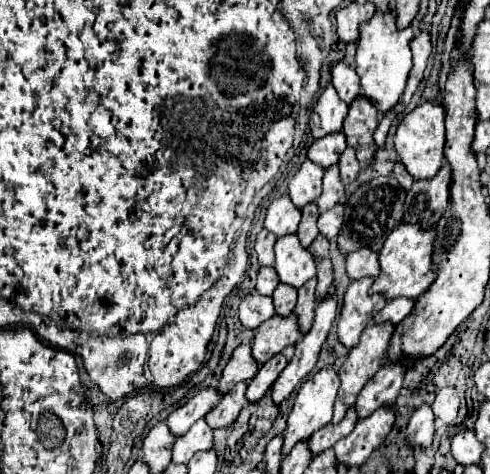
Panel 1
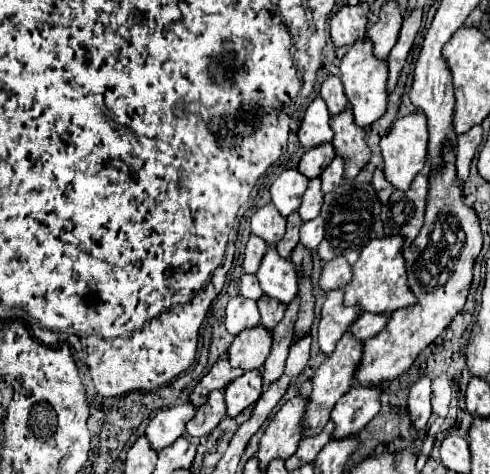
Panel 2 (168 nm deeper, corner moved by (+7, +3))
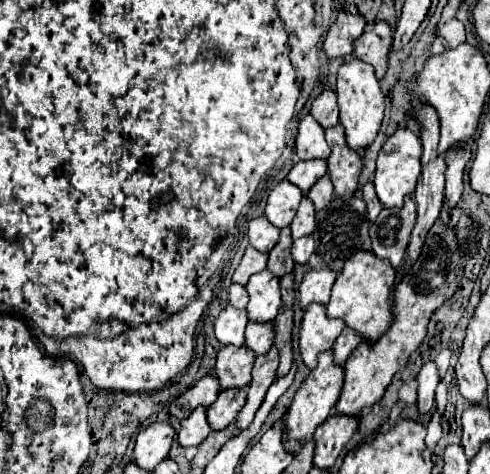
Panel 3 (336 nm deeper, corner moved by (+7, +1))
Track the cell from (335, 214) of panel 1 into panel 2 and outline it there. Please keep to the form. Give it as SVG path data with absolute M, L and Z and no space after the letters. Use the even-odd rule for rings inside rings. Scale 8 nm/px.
M316 217L312 221L306 221L300 229L300 243L312 251L316 251L316 247L320 245L320 241L324 239L324 219Z

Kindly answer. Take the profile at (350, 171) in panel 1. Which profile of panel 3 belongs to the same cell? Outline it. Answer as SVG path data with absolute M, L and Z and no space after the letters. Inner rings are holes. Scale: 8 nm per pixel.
M324 175L324 177L306 193L306 197L312 201L312 205L314 205L316 211L324 209L324 207L330 203L330 199L332 199L332 181L328 181L328 175Z

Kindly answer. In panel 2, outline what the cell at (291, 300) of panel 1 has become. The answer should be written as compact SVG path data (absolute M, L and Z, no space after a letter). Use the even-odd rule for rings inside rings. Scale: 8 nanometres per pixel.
M262 295L258 299L258 309L260 309L260 315L262 315L260 323L268 329L274 329L280 323L280 319L284 317L286 305L282 301L276 301L276 299L268 297L268 295Z

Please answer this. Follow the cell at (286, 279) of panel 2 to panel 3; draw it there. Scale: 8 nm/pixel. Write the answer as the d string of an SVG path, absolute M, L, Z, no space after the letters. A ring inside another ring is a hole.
M264 269L250 277L246 291L248 319L256 323L270 323L280 307L280 279L272 277L272 273Z

